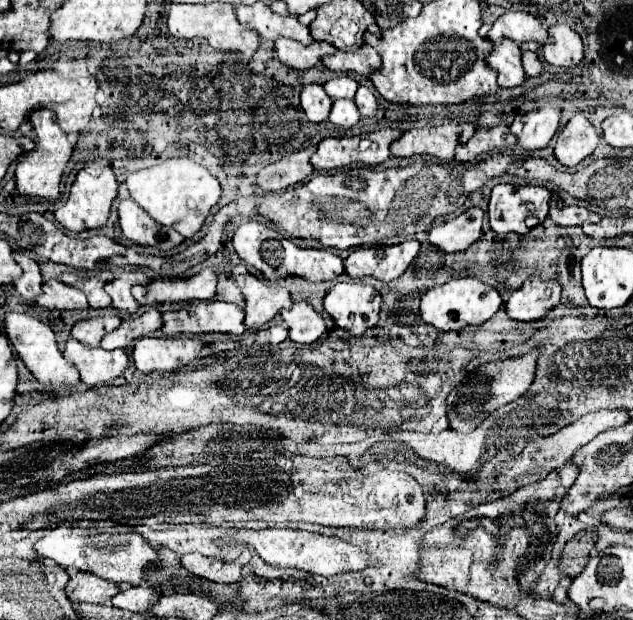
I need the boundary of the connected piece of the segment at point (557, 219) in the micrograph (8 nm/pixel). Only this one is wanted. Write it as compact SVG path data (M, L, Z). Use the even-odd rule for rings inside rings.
M551 200L549 218L557 226L583 226L587 222L589 214L591 212L587 208L579 208L579 206L563 206L563 208L559 208L559 202Z

